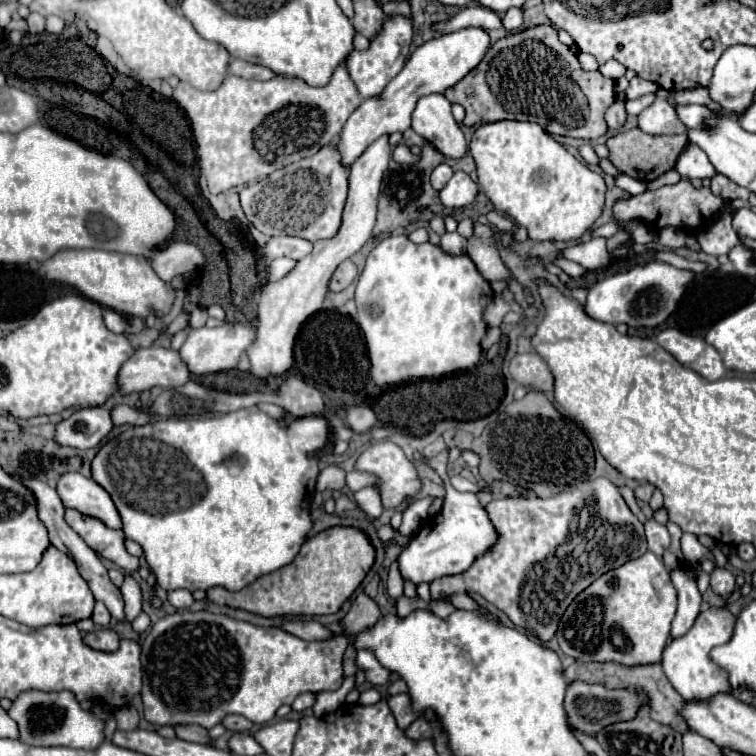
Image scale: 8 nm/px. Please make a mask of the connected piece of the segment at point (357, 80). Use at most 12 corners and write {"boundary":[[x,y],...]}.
{"boundary":[[383,19],[345,67],[363,99],[383,93],[403,69],[411,19]]}

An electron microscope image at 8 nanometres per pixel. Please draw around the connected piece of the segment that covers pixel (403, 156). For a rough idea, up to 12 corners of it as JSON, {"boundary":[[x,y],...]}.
{"boundary":[[397,145],[393,159],[399,165],[419,161],[419,155],[411,153],[407,145]]}

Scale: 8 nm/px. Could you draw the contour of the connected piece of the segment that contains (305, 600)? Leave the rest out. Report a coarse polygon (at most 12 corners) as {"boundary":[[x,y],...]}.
{"boundary":[[353,527],[295,561],[207,599],[261,617],[331,615],[375,561]]}

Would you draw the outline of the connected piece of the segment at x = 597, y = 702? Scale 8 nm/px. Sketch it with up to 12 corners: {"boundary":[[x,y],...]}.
{"boundary":[[571,681],[567,725],[595,737],[635,719],[649,697],[641,689],[607,689]]}

